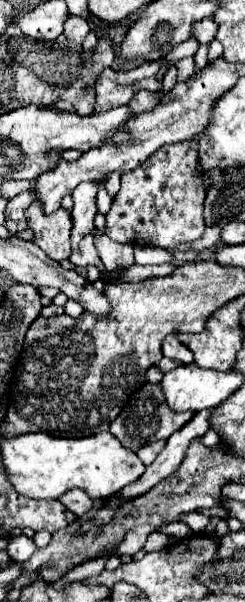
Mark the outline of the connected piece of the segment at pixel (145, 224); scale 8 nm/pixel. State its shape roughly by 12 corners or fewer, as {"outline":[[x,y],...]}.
{"outline":[[197,141],[121,175],[105,235],[171,247],[203,235]]}

